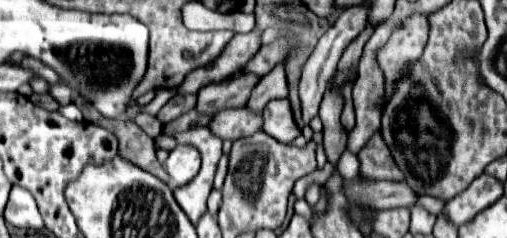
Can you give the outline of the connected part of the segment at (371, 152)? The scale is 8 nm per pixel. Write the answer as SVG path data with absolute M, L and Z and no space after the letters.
M380 132L358 152L360 176L366 180L402 180L402 172L396 168L388 146L384 144Z

